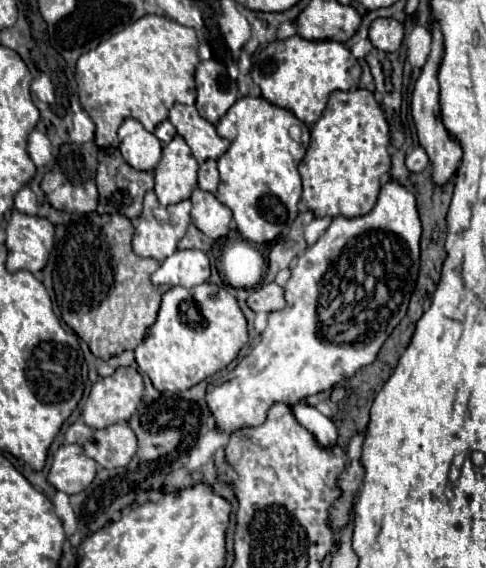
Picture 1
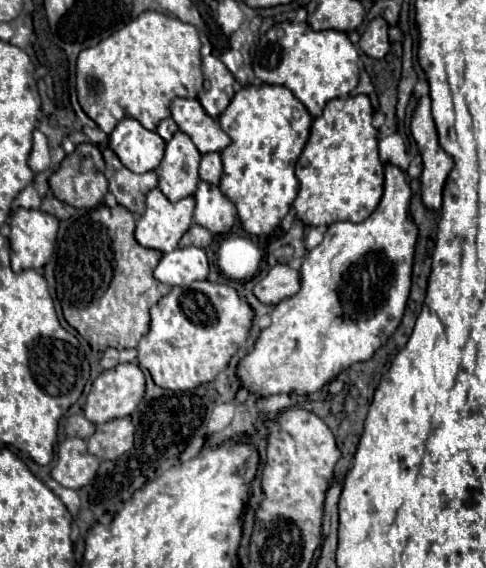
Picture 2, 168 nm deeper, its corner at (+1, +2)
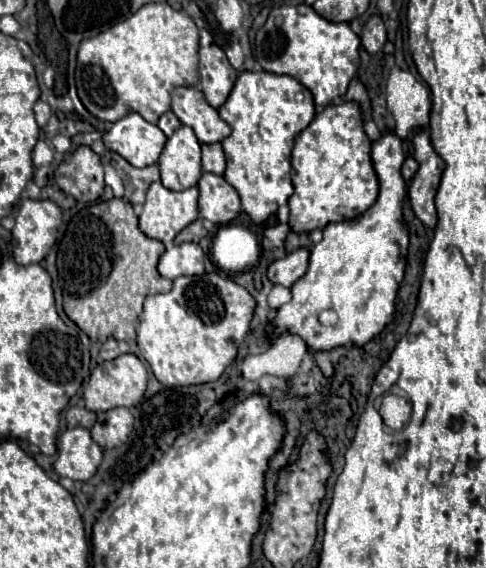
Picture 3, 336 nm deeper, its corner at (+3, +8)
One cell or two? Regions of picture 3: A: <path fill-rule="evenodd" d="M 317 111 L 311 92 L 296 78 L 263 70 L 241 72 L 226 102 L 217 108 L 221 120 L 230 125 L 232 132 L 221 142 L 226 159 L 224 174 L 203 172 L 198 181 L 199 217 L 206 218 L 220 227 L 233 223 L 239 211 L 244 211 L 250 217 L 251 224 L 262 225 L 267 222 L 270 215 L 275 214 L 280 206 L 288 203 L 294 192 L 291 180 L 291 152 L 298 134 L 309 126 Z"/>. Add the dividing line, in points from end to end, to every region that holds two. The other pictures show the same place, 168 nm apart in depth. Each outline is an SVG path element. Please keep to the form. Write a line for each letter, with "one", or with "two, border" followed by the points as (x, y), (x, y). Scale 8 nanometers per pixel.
A: two, border (223, 175), (223, 178), (237, 193), (241, 210)

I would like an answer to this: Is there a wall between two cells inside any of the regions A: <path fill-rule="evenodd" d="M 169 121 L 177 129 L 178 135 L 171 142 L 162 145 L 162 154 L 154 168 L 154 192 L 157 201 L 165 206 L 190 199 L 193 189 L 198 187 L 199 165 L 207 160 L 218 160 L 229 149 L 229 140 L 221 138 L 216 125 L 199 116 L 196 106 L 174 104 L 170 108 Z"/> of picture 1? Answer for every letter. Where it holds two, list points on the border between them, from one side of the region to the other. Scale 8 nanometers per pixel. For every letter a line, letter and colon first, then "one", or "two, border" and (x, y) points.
A: two, border (178, 135), (184, 140), (198, 165)

